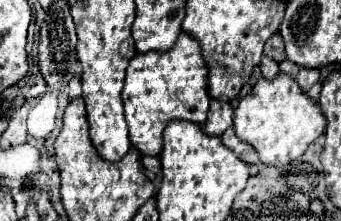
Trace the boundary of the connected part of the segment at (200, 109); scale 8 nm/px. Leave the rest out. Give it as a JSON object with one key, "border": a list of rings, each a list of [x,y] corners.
{"border":[[[186,31],[168,51],[136,53],[126,69],[122,101],[130,127],[130,141],[142,155],[160,155],[162,131],[172,119],[186,119],[204,125],[208,113],[208,77],[200,43]]]}

